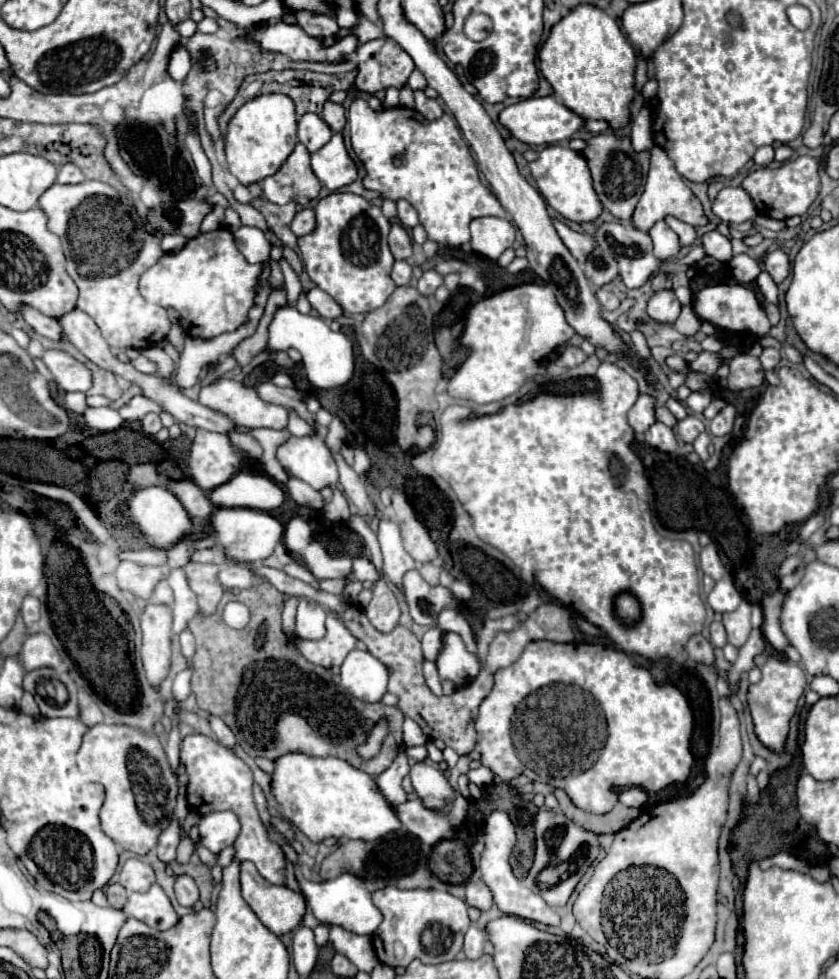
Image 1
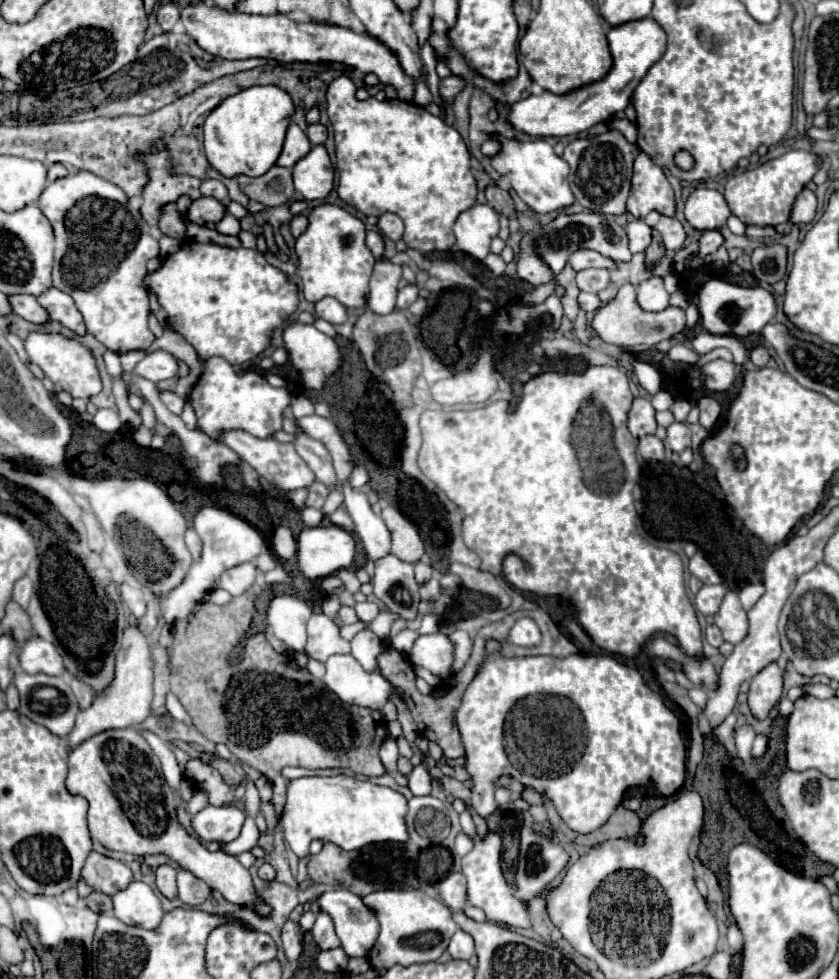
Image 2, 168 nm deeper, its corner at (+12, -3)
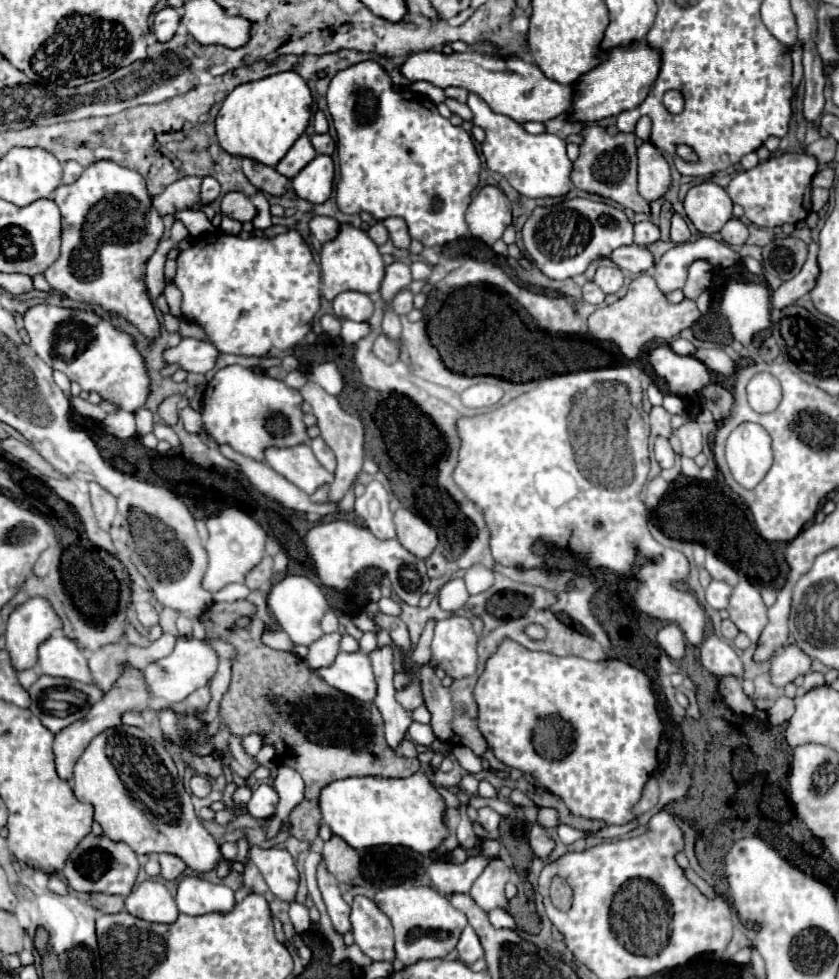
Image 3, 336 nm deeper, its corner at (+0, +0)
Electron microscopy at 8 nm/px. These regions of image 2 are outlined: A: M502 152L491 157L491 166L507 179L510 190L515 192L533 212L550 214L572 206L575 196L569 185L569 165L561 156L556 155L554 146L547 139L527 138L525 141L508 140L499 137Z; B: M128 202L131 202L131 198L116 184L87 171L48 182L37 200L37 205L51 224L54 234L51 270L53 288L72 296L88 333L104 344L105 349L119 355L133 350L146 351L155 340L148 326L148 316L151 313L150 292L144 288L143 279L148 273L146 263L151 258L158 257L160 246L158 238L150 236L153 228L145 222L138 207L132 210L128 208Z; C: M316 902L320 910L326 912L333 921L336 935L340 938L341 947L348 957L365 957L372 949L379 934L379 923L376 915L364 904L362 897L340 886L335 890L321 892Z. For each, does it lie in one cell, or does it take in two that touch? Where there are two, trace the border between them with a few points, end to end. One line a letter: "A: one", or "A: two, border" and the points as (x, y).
A: one
B: one
C: one

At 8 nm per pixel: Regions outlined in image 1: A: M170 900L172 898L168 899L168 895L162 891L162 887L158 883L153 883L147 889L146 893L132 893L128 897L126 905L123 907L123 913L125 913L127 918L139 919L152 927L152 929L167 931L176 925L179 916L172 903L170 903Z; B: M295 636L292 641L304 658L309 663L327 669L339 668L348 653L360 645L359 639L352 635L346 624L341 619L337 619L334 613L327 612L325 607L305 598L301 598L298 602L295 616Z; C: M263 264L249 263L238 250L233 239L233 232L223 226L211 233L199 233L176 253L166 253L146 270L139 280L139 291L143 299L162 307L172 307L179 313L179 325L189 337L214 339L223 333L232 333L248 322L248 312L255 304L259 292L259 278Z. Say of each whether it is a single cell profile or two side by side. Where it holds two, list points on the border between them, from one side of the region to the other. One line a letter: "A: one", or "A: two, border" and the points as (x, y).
A: one
B: two, border (328, 612), (324, 620), (325, 631), (320, 638), (305, 639), (296, 637)
C: one

